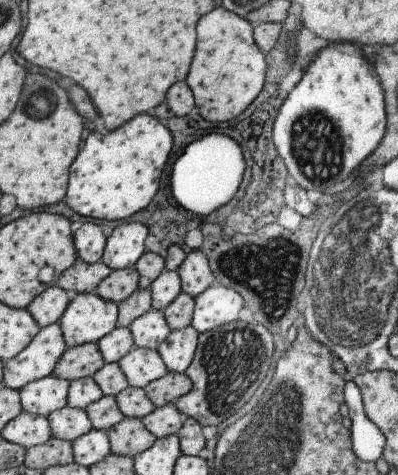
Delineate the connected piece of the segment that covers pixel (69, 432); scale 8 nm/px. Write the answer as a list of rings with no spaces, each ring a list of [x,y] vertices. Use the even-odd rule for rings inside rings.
[[[67,405],[60,410],[54,410],[45,418],[48,420],[51,437],[70,443],[92,430],[85,410],[71,408]]]

